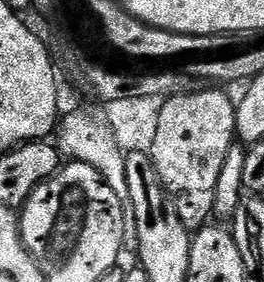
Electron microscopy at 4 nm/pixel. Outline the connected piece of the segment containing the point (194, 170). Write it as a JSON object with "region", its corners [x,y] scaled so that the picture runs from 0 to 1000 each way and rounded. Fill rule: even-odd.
{"region":[[[784,316],[712,330],[705,340],[652,340],[625,355],[617,383],[606,387],[591,486],[561,546],[591,592],[644,730],[723,826],[784,801],[811,762],[818,628],[833,628],[833,599],[848,589],[848,557],[864,557],[864,528],[894,507],[890,376],[890,355],[871,355],[848,326]]]}

